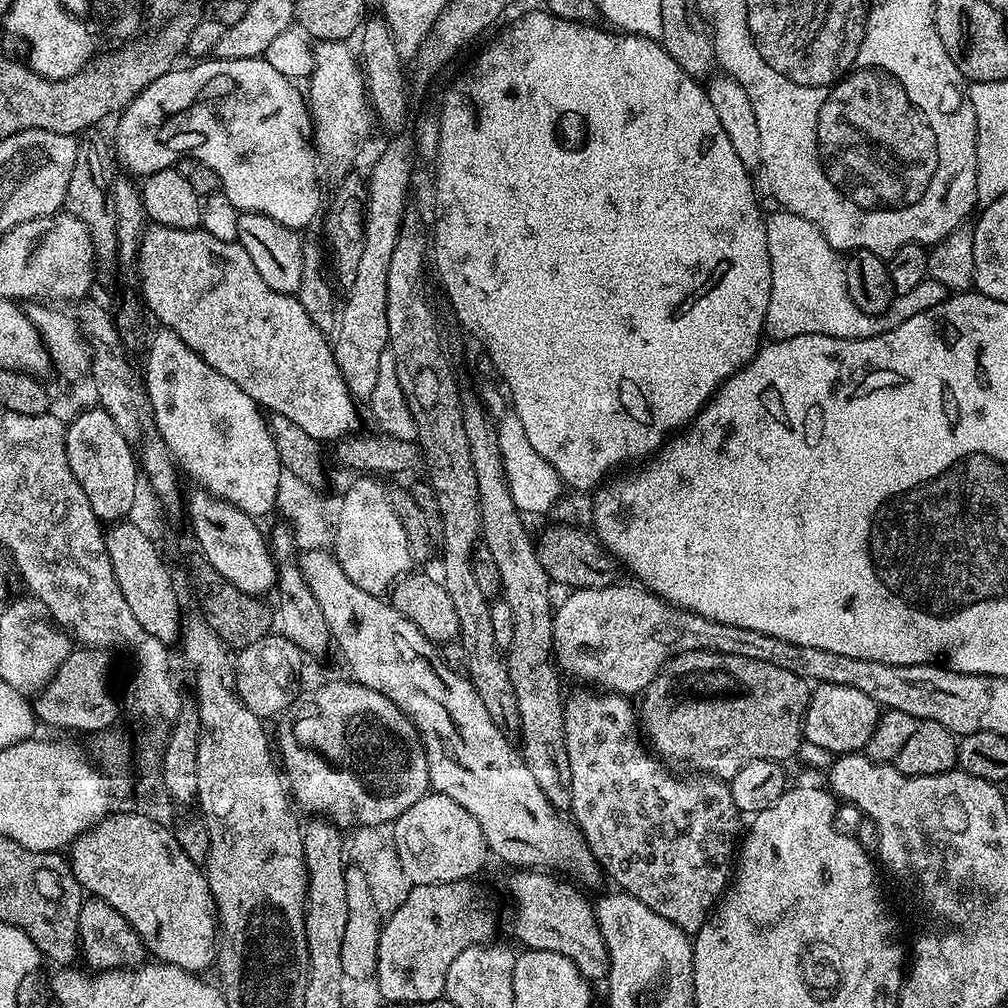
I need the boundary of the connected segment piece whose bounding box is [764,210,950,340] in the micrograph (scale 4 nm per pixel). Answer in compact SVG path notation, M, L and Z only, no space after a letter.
M775 211L764 216L772 267L770 306L766 306L764 331L772 340L789 340L802 334L865 340L902 326L902 322L914 318L914 314L930 312L950 295L950 290L942 286L942 282L929 278L918 282L918 286L907 294L897 296L883 316L866 314L854 306L844 281L844 260L841 253L826 242L822 230L818 230L814 222L798 218L798 214Z

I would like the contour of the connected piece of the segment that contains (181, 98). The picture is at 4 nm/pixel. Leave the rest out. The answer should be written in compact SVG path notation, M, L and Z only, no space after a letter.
M204 58L193 68L173 67L172 71L162 74L162 78L158 78L154 82L150 82L150 86L146 86L146 90L142 90L139 94L128 103L128 107L119 113L116 124L116 144L114 140L114 156L120 164L125 168L125 173L131 174L136 178L143 178L154 174L158 170L166 170L167 168L176 168L180 160L194 160L197 164L205 164L210 166L210 170L214 170L220 179L220 187L226 198L230 198L230 202L234 202L234 206L238 210L242 210L246 214L266 214L274 222L282 222L286 226L286 230L294 230L300 232L302 226L300 224L317 223L316 208L323 209L326 204L326 192L324 196L324 188L320 184L316 184L316 168L318 172L318 157L316 154L315 144L310 142L310 113L307 103L302 102L302 92L300 92L293 81L288 80L282 74L278 74L278 70L274 70L274 66L270 66L270 62L266 62L263 58L246 58L245 60L217 60L215 58Z

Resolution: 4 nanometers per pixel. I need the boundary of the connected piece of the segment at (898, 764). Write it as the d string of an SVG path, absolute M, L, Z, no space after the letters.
M888 710L881 715L874 734L870 734L866 754L877 764L893 764L904 776L929 776L950 772L957 767L956 741L957 737L953 736L950 730L946 730L946 726L930 722L930 718L914 718L914 714Z

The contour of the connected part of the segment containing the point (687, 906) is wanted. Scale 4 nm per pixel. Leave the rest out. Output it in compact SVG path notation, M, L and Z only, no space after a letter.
M596 690L580 691L584 692L576 692L572 697L569 695L564 702L564 737L566 738L566 758L570 758L570 790L572 791L571 819L584 835L588 849L599 862L603 875L607 879L609 876L616 883L613 885L619 891L628 892L634 898L638 898L638 902L654 910L654 914L662 914L662 918L674 922L674 926L678 926L682 931L695 934L700 931L710 913L717 907L718 901L723 897L730 883L730 873L734 868L734 853L737 851L738 837L742 832L742 824L740 828L742 814L734 806L731 787L714 776L703 774L684 775L688 777L671 776L667 772L669 769L646 747L638 731L637 709L629 697L619 694L601 694Z

